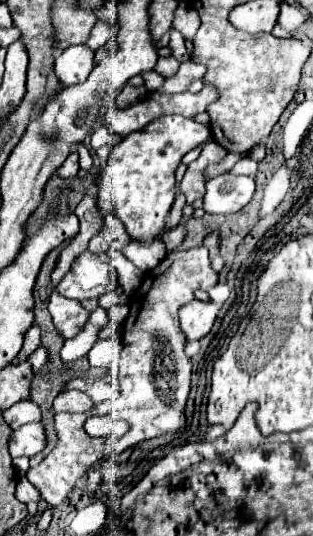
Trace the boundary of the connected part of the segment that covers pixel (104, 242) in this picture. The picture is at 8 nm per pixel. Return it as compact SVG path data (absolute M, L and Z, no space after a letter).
M106 214L104 216L104 224L100 228L100 232L90 240L88 250L94 254L104 254L110 248L120 250L124 244L130 242L130 236L126 236L126 228L124 224L114 216L114 214Z

